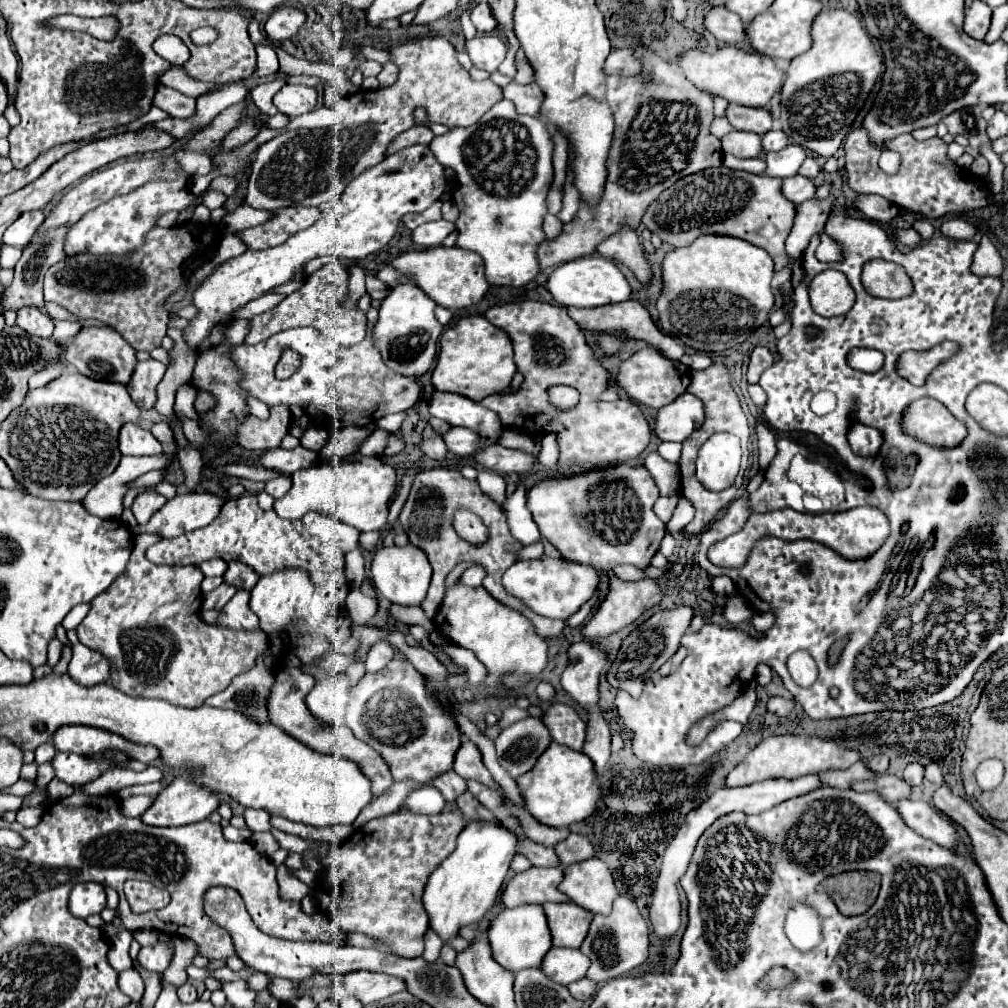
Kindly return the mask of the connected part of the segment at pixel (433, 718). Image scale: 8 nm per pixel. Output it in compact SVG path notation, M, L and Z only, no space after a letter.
M392 659L382 671L364 673L350 689L344 725L384 757L394 781L430 783L434 777L452 771L454 753L462 745L462 733L450 713L460 703L452 691L446 691L446 695L450 699L444 701L432 693L426 677L408 659Z

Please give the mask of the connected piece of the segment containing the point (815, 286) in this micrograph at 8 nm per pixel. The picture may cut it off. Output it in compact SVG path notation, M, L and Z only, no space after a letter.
M822 271L818 273L810 285L810 303L812 309L822 317L844 315L854 305L854 289L846 281L846 275L840 271Z

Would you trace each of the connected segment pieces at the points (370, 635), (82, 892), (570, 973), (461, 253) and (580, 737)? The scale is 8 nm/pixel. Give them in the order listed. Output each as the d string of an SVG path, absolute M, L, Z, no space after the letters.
M352 627L352 635L360 641L358 655L366 655L366 649L374 645L376 641L386 639L388 629L378 629L378 627Z
M77 883L70 892L68 907L70 913L80 919L102 913L106 907L104 887L100 883Z
M552 947L540 965L540 969L552 981L558 981L562 985L582 979L588 967L590 959L586 959L586 955L582 955L578 949L566 949L566 947Z
M434 247L434 249L422 249L422 251L408 251L396 257L390 263L398 273L408 277L408 283L420 285L420 289L436 303L450 311L458 309L470 309L472 305L480 303L488 291L488 283L484 279L484 263L482 257L478 257L472 251L460 249L460 247Z
M552 703L548 713L544 713L542 723L550 729L550 737L556 743L568 745L574 751L580 751L586 739L586 721L570 705Z

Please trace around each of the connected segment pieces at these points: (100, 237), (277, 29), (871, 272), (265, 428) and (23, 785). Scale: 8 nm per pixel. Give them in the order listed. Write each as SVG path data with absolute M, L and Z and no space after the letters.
M152 181L142 187L138 187L134 193L118 195L96 209L88 211L68 233L66 237L66 255L74 253L92 253L92 255L104 255L104 253L130 253L138 249L144 243L144 235L154 227L156 219L162 213L168 211L184 211L188 207L196 205L196 197L188 193L188 181Z
M280 5L278 9L272 11L272 15L266 21L266 35L272 41L282 41L292 37L294 33L298 33L298 29L302 27L306 15L290 5Z
M874 259L864 265L862 285L872 297L882 299L902 299L914 293L912 281L906 271L900 265L882 259Z
M288 405L270 407L268 419L258 419L254 415L242 417L238 429L234 431L238 443L248 451L264 451L280 447L282 439L288 435L292 413Z
M20 779L16 785L12 785L12 787L4 789L2 793L12 793L12 795L22 795L22 797L26 797L26 795L30 795L34 789L36 789L36 781Z

